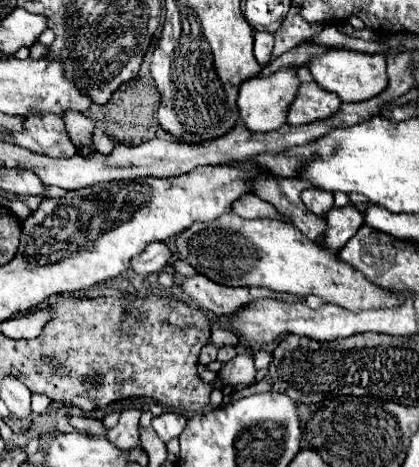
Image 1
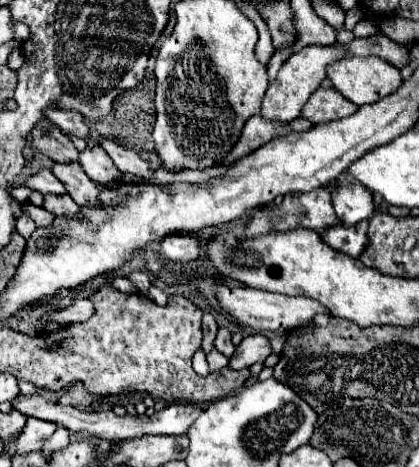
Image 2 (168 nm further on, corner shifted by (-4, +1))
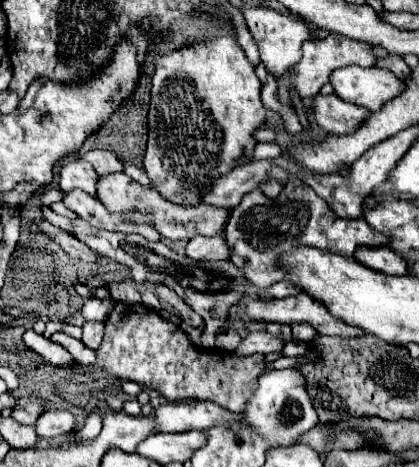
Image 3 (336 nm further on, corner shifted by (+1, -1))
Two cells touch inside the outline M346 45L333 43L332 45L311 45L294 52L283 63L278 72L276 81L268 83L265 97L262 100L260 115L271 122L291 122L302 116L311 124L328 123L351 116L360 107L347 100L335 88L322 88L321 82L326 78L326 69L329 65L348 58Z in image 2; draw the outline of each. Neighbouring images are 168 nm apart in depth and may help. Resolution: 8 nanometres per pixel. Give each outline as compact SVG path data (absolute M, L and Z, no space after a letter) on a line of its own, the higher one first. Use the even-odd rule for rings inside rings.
M333 43L332 45L311 45L294 52L283 63L278 72L276 81L268 83L265 97L262 100L260 115L271 122L291 122L301 115L303 105L309 100L311 94L321 87L326 78L326 69L329 65L348 58L346 45Z
M319 87L303 105L300 116L311 124L328 123L351 116L359 108L357 104L347 100L335 88Z

